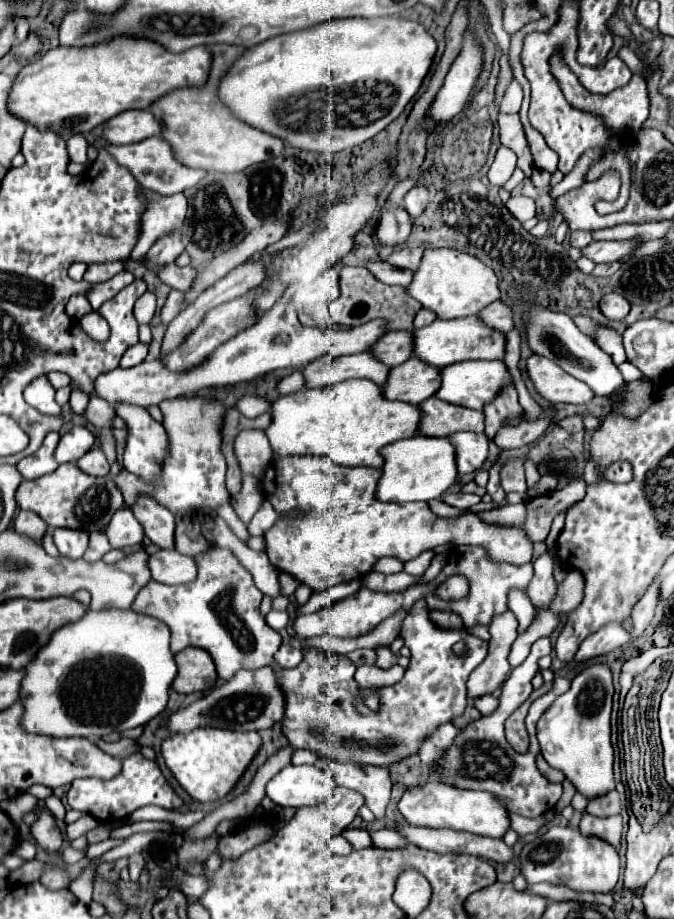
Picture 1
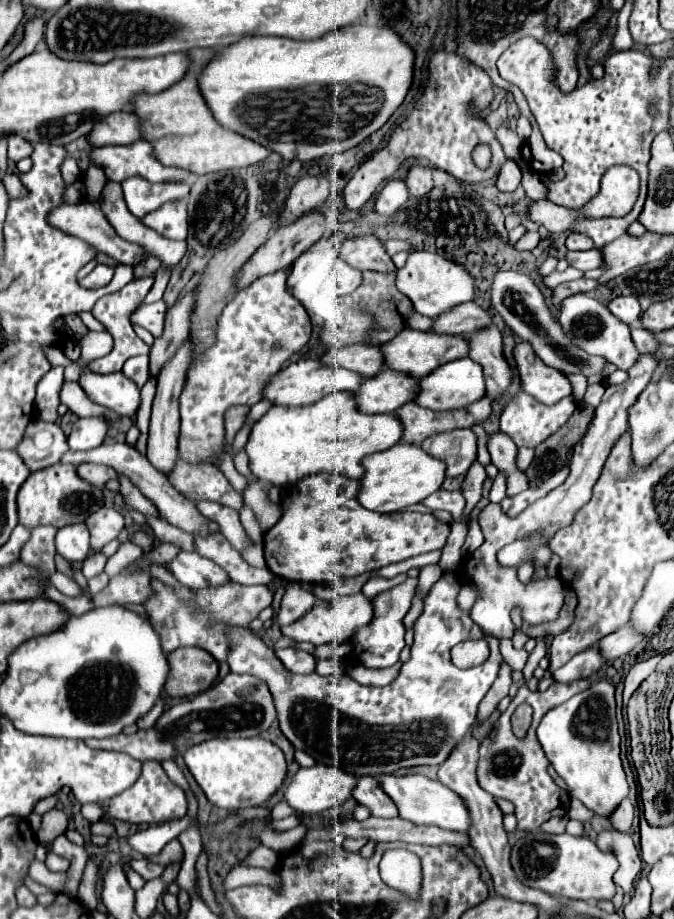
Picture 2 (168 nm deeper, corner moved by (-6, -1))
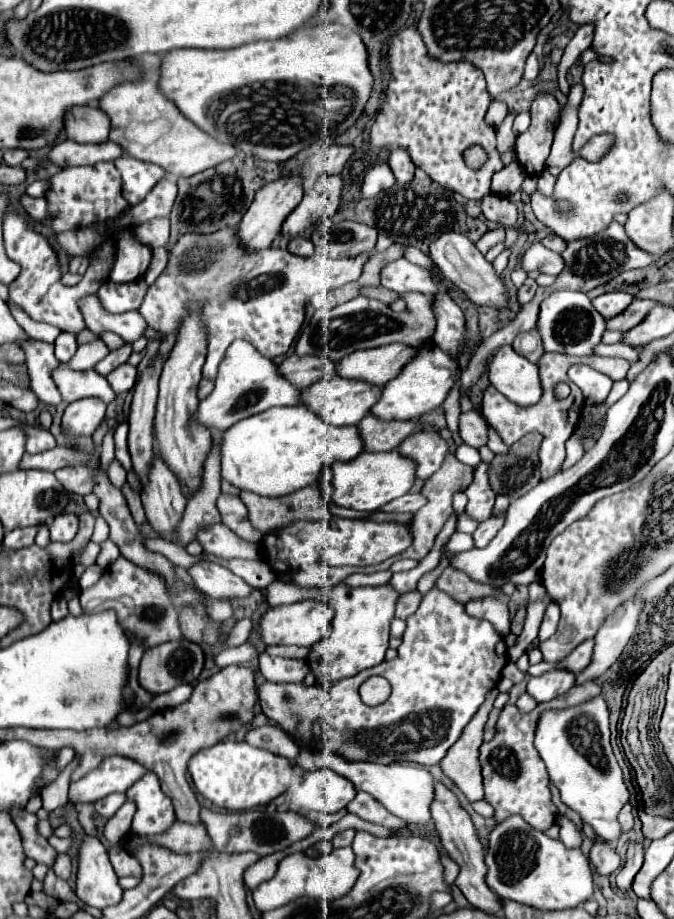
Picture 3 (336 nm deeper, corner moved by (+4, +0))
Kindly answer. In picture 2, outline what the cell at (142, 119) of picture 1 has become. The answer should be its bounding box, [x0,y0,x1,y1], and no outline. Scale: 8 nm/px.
[86,112,140,146]

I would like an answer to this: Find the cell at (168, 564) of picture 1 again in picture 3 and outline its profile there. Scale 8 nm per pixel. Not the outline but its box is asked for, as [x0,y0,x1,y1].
[186,561,252,599]

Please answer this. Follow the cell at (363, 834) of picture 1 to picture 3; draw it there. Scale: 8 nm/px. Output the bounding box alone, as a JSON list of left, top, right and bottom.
[332,829,354,849]

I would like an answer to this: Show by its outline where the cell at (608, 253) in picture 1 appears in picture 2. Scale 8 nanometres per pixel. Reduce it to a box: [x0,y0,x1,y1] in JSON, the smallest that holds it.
[566,248,602,272]

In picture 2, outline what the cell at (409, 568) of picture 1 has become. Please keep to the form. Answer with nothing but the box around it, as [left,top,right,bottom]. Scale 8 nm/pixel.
[350,577,418,668]

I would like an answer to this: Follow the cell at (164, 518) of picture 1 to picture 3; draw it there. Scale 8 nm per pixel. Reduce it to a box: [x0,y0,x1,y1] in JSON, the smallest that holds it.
[22,339,64,405]

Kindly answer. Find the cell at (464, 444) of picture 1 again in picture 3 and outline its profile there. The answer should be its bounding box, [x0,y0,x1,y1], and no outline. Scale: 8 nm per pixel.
[398,431,448,479]

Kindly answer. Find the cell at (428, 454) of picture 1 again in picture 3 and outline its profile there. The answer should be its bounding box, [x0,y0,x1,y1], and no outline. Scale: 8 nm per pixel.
[326,451,416,511]

